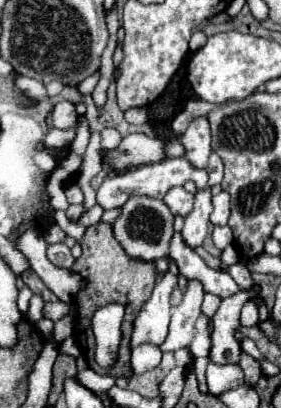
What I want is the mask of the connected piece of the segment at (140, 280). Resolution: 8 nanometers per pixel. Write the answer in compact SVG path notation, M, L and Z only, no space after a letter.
M93 224L87 228L83 240L81 240L82 252L81 256L75 260L71 272L83 276L85 280L85 288L81 288L81 292L77 294L75 302L79 306L79 324L81 324L81 334L83 334L83 356L87 358L87 362L93 366L93 354L95 354L95 336L91 330L91 318L95 314L95 310L99 310L105 304L117 302L125 306L125 318L121 324L121 332L123 332L123 340L119 346L119 362L117 366L121 366L123 370L127 370L127 378L131 378L129 372L129 338L131 338L131 330L133 330L133 320L139 314L141 306L147 302L153 284L155 284L155 264L153 262L139 262L139 260L131 260L123 248L117 244L117 240L113 238L111 226L109 224Z

